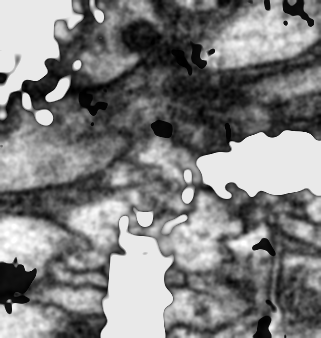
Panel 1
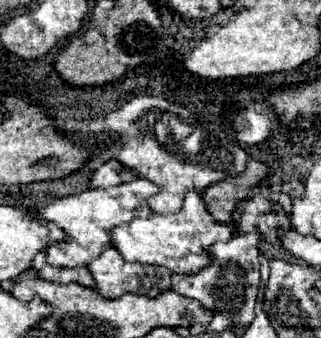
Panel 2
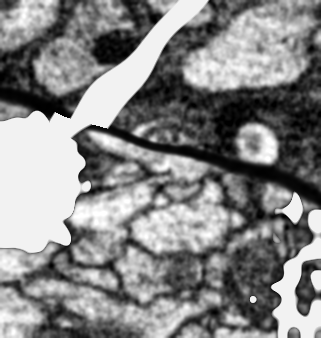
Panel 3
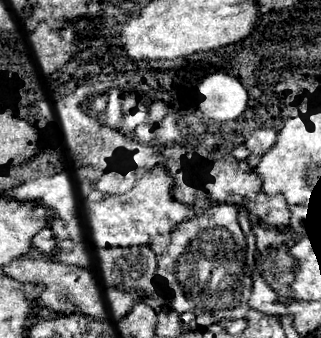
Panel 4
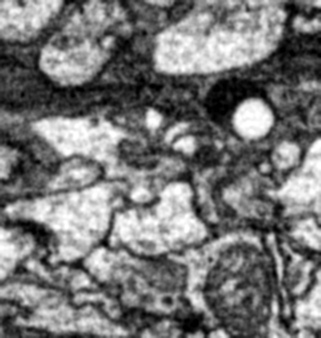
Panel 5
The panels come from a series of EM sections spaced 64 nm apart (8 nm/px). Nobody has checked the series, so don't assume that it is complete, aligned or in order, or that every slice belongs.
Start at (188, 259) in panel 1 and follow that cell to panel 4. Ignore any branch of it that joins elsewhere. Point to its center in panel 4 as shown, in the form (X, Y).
(128, 219)

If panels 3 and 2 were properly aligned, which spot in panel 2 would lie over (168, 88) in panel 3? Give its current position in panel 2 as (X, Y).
(161, 71)

